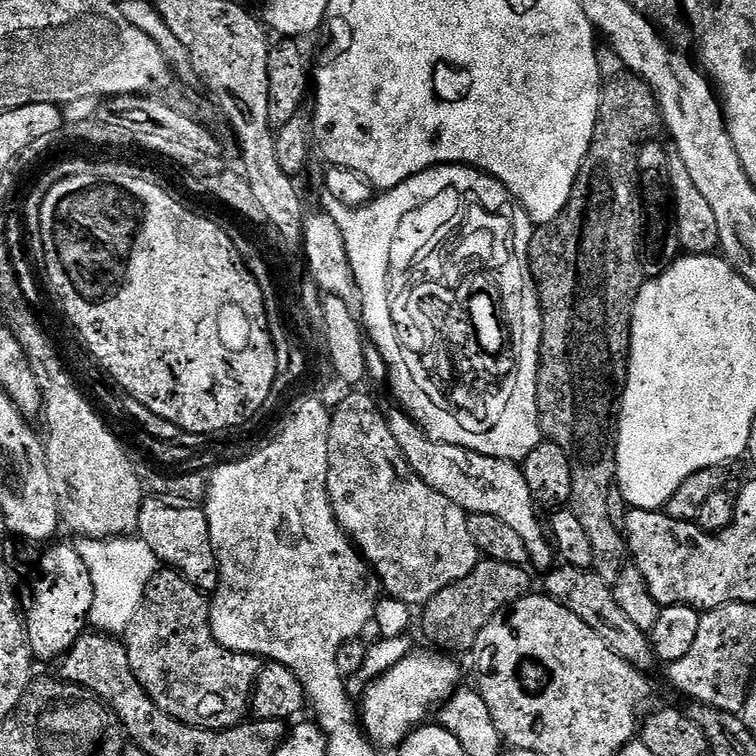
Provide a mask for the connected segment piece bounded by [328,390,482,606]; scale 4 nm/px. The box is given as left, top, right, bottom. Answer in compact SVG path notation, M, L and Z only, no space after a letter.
M364 390L349 391L352 393L349 396L342 397L340 405L337 408L333 407L331 409L330 454L328 455L328 497L332 503L332 513L336 515L336 521L340 523L340 529L348 535L349 540L358 549L360 555L370 565L378 584L378 579L380 579L381 586L388 591L385 593L391 599L402 602L403 604L423 606L430 602L430 598L434 598L434 594L446 590L446 586L458 582L462 578L466 578L466 574L470 574L470 570L474 570L474 566L480 563L482 557L478 546L474 546L474 538L470 538L470 526L468 525L469 513L458 507L454 502L450 502L450 498L446 498L446 494L438 494L438 490L434 490L430 486L426 486L426 482L422 482L422 478L406 462L402 450L398 448L398 442L394 442L394 434L390 434L387 415L383 411L380 413L375 408L376 400L374 397L367 396L366 393L360 391Z

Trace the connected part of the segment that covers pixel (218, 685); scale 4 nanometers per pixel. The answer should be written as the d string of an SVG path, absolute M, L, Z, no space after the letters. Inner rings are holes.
M164 566L154 574L149 585L146 586L143 602L138 606L137 613L130 620L128 628L122 633L122 643L126 654L130 658L130 670L134 670L134 674L138 678L142 690L146 690L146 694L154 702L154 706L158 706L158 710L170 714L170 718L174 718L178 722L189 724L195 728L205 728L206 730L214 730L215 732L221 732L227 728L234 728L238 724L245 723L246 717L250 712L252 692L256 689L256 679L260 677L260 669L262 667L261 657L251 656L249 652L232 652L229 648L217 642L212 633L212 623L210 622L209 597L192 585L181 572Z

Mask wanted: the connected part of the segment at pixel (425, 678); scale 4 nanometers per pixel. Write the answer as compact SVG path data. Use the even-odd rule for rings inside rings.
M413 650L393 669L370 683L358 708L358 716L369 740L377 749L399 749L404 739L433 715L434 709L461 687L460 668L451 655L440 650Z

